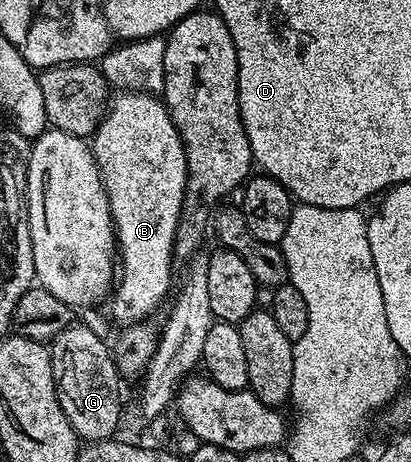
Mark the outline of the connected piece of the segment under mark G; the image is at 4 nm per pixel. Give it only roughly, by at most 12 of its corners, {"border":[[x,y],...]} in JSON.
{"border":[[72,323],[49,348],[57,400],[78,438],[118,430],[110,346]]}

